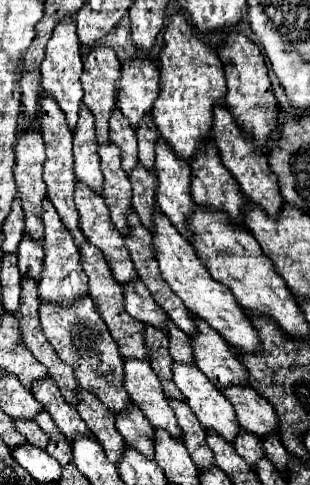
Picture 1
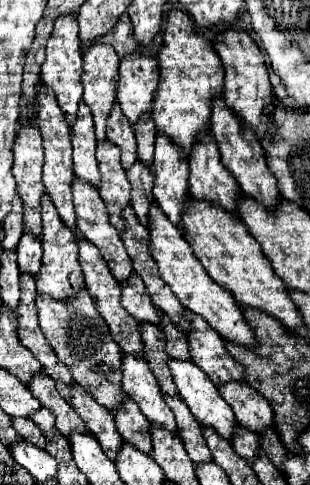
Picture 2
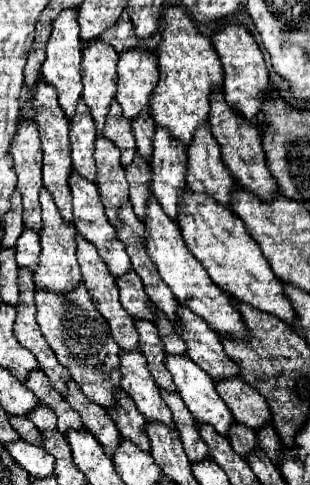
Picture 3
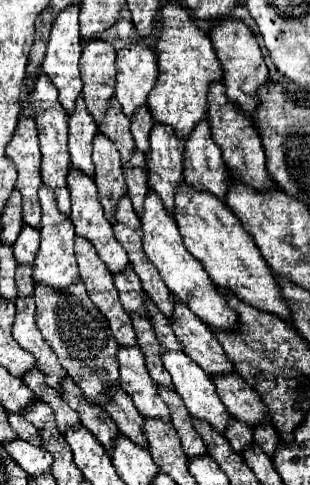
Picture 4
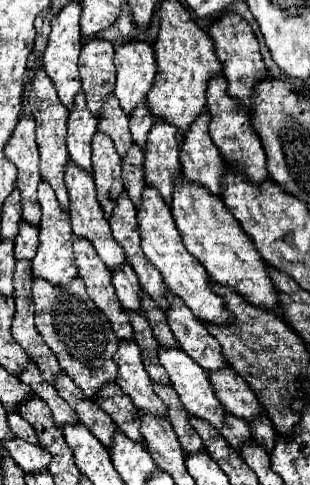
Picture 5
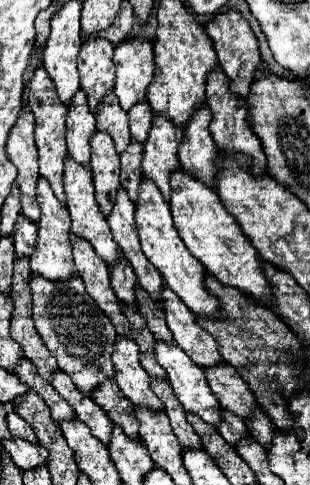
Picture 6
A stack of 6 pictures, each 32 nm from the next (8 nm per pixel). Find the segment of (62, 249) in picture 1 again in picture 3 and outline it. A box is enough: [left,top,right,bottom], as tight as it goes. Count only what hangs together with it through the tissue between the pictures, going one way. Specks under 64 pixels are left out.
[34,188,82,296]

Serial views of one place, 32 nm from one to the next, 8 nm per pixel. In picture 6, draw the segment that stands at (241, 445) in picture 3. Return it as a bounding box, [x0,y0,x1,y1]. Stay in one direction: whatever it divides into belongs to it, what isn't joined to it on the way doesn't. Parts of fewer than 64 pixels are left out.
[218,410,248,446]

